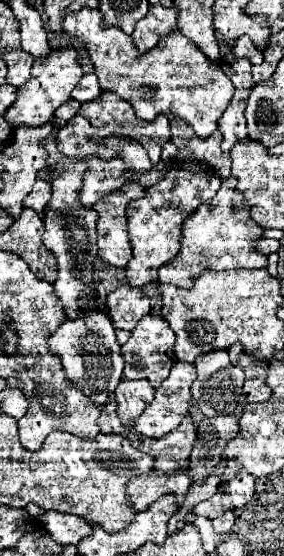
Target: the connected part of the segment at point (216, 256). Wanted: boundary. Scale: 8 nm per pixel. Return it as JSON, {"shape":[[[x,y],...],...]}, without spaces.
{"shape":[[[231,176],[219,192],[203,202],[185,222],[181,224],[181,250],[179,254],[161,266],[159,282],[173,284],[179,288],[191,288],[193,280],[203,270],[243,270],[243,268],[265,268],[267,256],[253,250],[253,240],[263,236],[263,228],[249,216],[249,204],[235,190],[237,180]]]}

